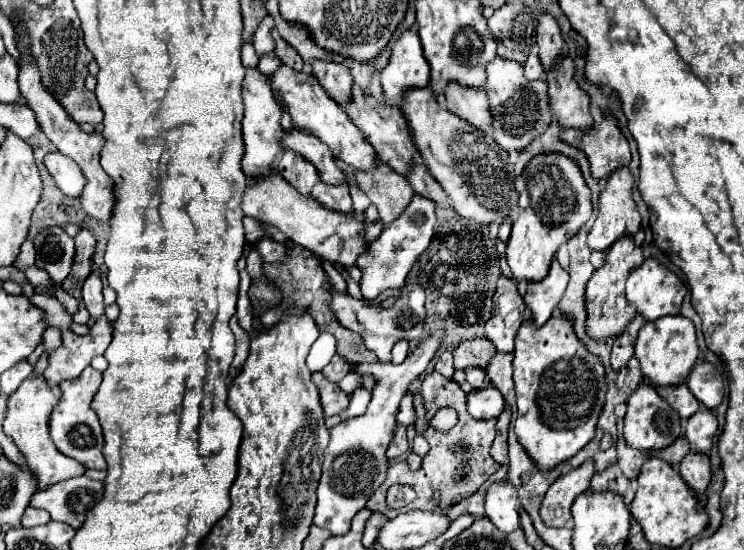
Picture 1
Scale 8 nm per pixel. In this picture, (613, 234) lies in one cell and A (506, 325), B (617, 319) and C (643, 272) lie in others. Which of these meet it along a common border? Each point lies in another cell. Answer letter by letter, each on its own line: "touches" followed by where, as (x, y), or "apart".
A: apart
B: touches (616, 241)
C: apart

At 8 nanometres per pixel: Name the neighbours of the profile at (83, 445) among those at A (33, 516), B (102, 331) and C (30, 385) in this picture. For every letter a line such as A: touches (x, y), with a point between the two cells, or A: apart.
A: apart
B: touches (76, 377)
C: touches (52, 440)

